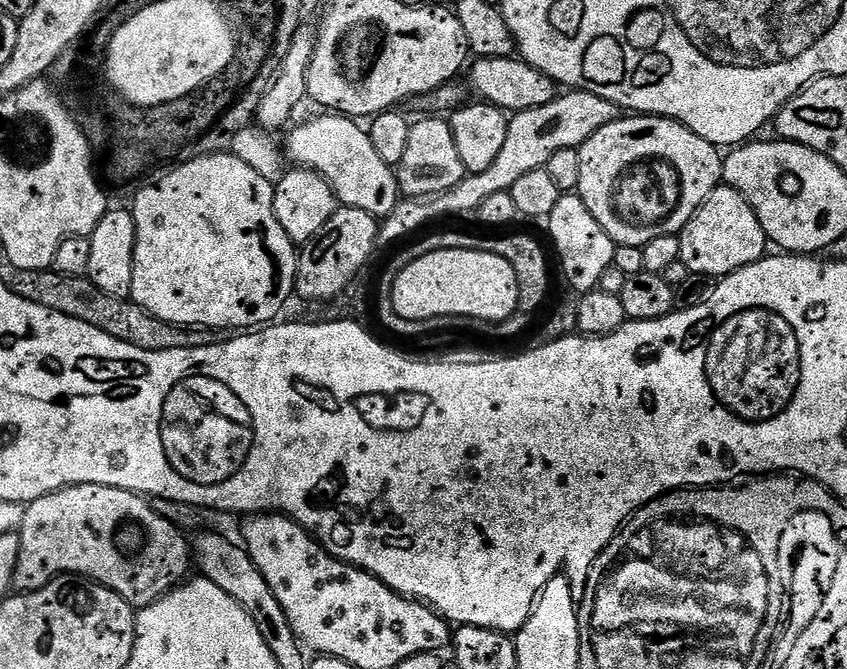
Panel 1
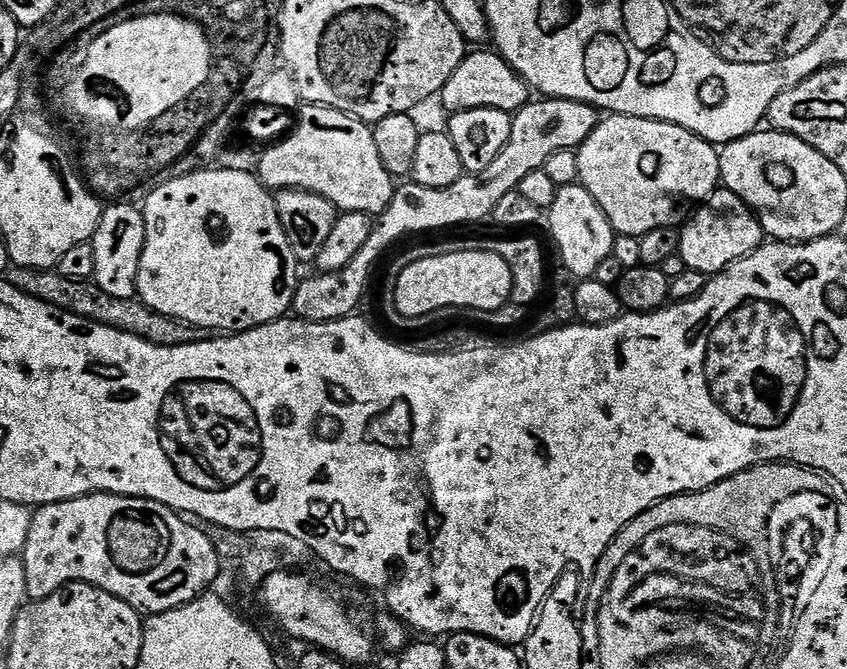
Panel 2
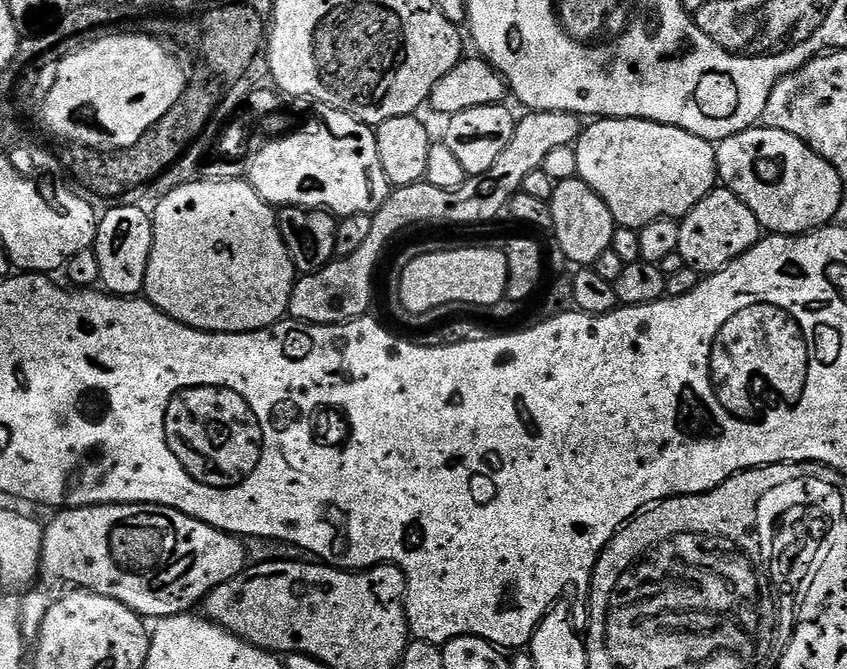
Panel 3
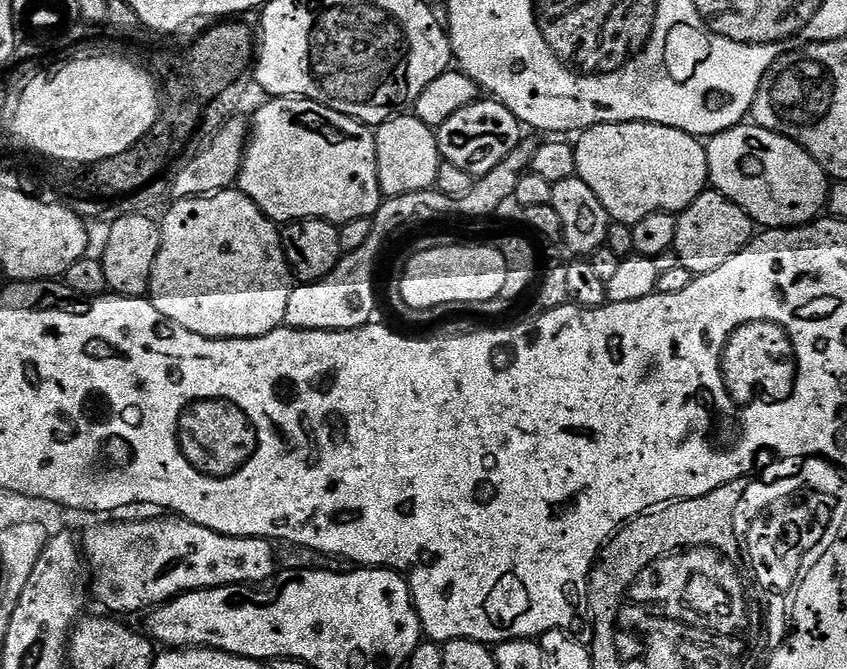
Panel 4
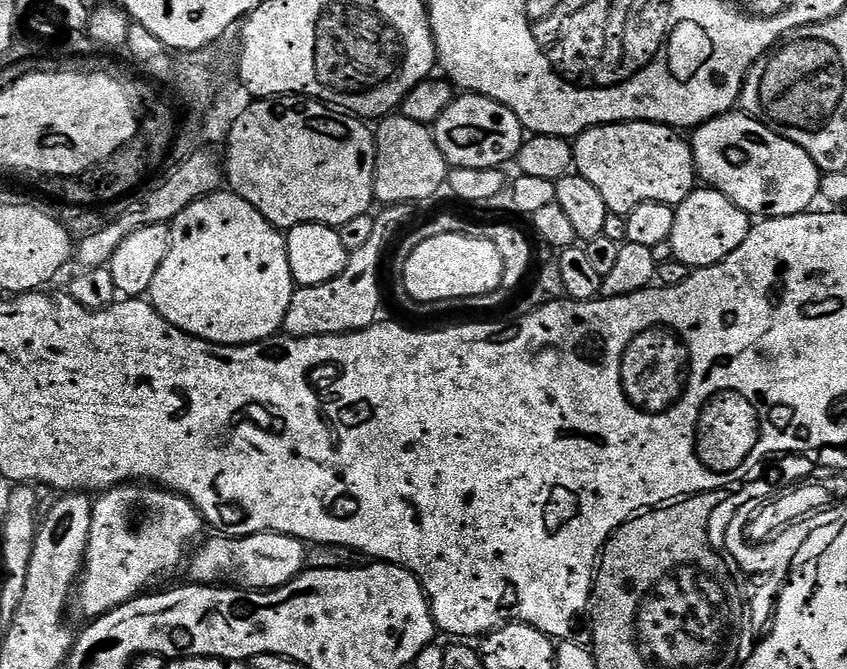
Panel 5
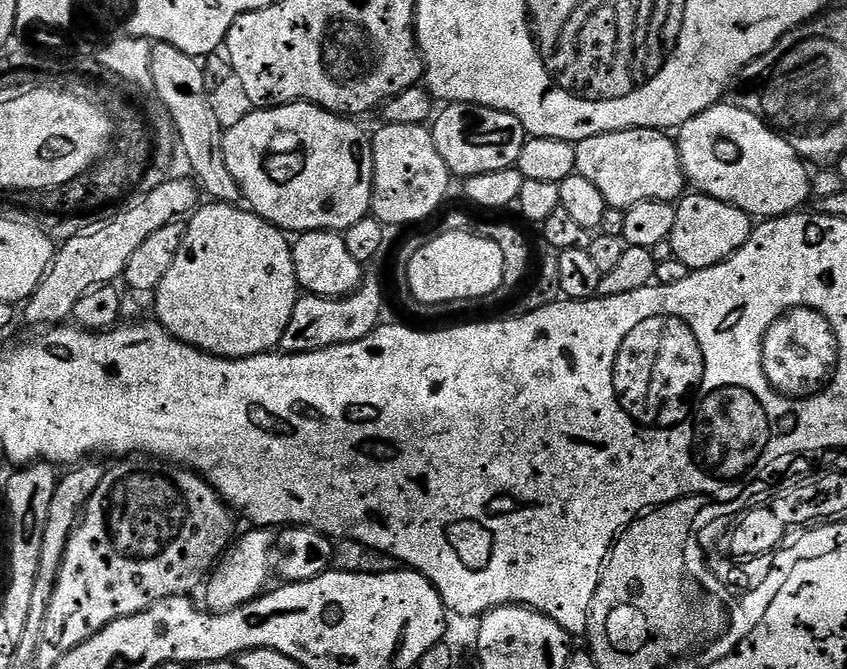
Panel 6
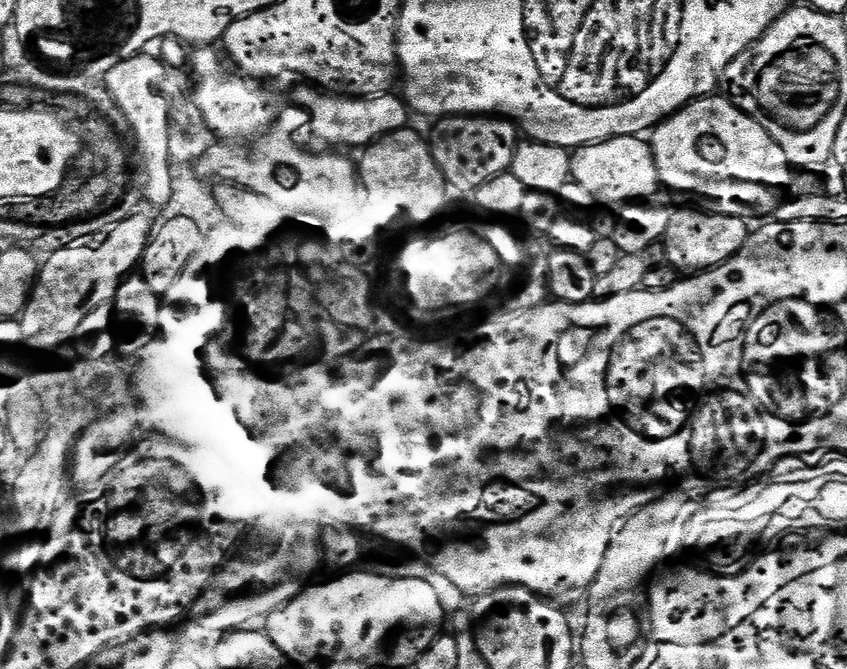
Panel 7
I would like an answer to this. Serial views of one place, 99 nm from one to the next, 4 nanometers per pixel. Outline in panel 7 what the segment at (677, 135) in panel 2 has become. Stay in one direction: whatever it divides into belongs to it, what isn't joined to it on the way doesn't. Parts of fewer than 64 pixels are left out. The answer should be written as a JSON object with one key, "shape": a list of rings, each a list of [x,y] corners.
{"shape":[[[615,136],[609,140],[599,140],[596,144],[586,144],[583,148],[572,152],[572,179],[578,182],[578,186],[590,190],[593,201],[604,206],[624,206],[629,202],[644,202],[656,191],[661,191],[659,168],[656,158],[652,153],[651,143],[640,136]]]}

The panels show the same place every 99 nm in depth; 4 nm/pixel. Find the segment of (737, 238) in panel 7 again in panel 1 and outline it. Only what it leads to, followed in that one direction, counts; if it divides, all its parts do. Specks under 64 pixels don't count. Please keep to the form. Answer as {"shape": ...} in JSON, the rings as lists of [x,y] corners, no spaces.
{"shape":[[[727,186],[715,188],[678,235],[679,263],[685,264],[688,272],[710,274],[717,278],[729,276],[739,268],[764,259],[764,247],[769,247],[770,244],[768,235],[762,230],[762,222],[758,222],[758,214],[754,214],[750,202],[746,202],[738,190]]]}

